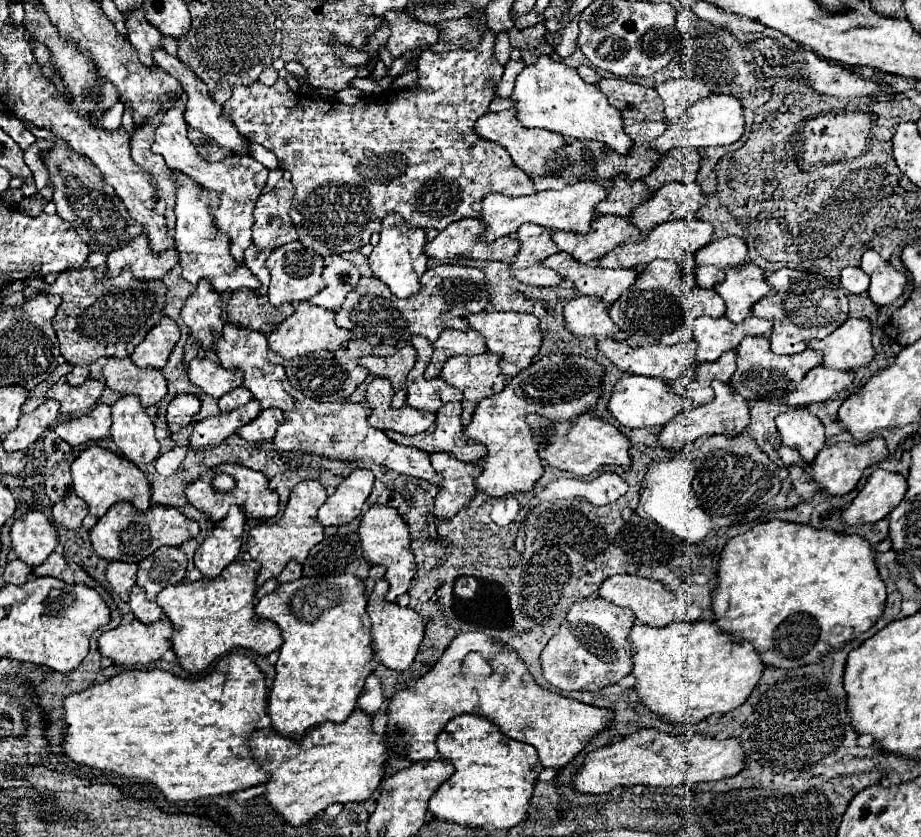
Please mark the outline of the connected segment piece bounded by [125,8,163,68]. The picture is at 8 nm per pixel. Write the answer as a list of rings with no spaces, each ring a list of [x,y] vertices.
[[[139,8],[137,12],[127,12],[125,18],[127,18],[125,20],[127,40],[139,52],[141,64],[145,64],[149,68],[155,68],[155,60],[153,60],[151,52],[153,52],[153,48],[161,46],[163,34],[145,20],[145,10],[143,8]]]

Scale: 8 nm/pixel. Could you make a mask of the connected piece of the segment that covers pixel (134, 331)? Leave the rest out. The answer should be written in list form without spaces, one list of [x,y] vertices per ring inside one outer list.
[[[97,266],[61,272],[57,282],[51,285],[43,278],[27,281],[33,288],[59,294],[63,298],[53,318],[53,328],[59,338],[61,354],[69,364],[73,364],[71,374],[67,374],[67,382],[71,386],[83,384],[89,378],[91,362],[101,356],[131,356],[137,344],[147,336],[149,328],[157,326],[161,316],[165,316],[167,286],[161,280],[137,280],[129,268],[123,268],[117,278],[107,278],[105,272],[107,266]]]

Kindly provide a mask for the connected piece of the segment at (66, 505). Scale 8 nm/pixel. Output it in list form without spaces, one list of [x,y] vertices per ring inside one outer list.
[[[69,492],[63,500],[53,504],[53,520],[55,520],[55,524],[61,524],[61,526],[73,528],[73,530],[81,526],[87,512],[89,512],[89,506],[85,504],[85,500],[81,500],[73,492]]]

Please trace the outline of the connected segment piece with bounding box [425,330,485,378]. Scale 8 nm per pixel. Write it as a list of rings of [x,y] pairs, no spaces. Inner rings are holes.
[[[443,330],[437,342],[433,344],[435,352],[431,356],[431,362],[425,370],[425,378],[435,378],[441,374],[441,368],[447,358],[457,354],[483,354],[485,352],[485,340],[481,340],[481,334],[475,330],[459,332],[459,330]]]

